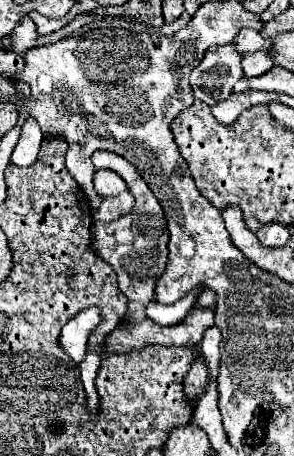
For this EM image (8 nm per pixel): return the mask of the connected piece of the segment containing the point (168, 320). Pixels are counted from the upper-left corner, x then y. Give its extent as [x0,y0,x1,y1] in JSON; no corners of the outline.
[147,286,201,326]

